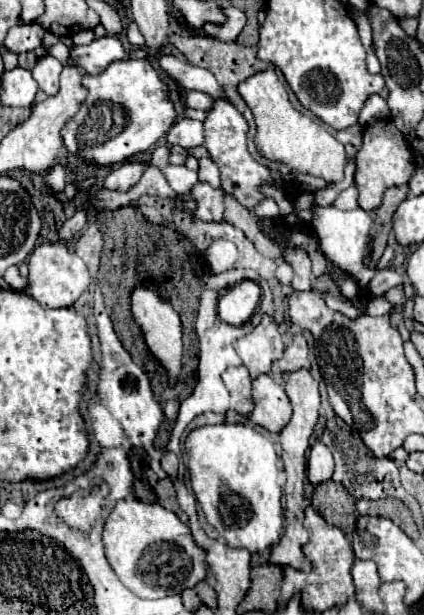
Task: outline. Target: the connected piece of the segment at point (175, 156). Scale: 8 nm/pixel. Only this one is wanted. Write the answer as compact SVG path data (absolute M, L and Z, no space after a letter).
M173 145L173 147L169 149L169 163L173 163L173 165L185 165L187 157L189 157L187 149L183 149L183 147L179 147L179 145Z

